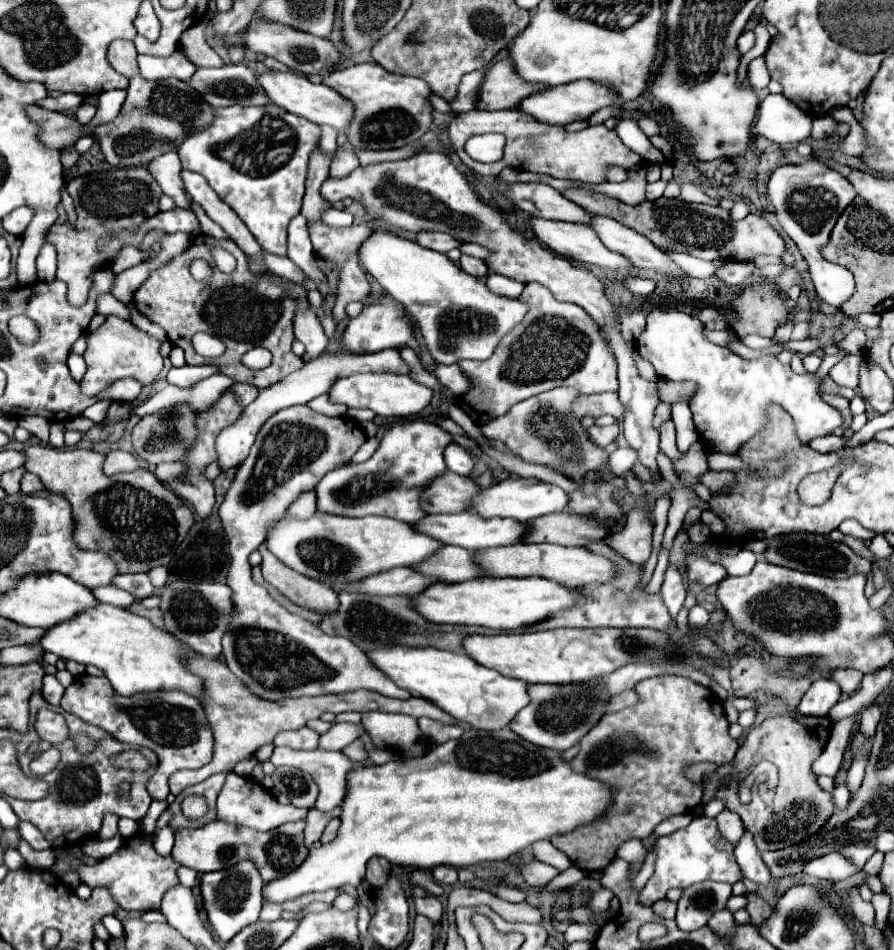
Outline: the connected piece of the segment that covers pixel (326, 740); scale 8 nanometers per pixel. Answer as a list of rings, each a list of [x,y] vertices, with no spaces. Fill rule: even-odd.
[[[337,723],[337,725],[333,725],[327,733],[321,735],[319,747],[321,747],[321,749],[341,751],[341,749],[347,747],[351,741],[359,739],[363,733],[365,733],[365,727],[363,727],[361,723]]]

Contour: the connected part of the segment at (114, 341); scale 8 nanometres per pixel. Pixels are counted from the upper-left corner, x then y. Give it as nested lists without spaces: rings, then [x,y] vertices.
[[[107,315],[105,323],[95,333],[87,335],[87,351],[83,353],[87,363],[87,373],[81,379],[81,391],[85,395],[99,395],[105,391],[109,383],[121,377],[133,377],[143,385],[151,385],[163,369],[163,357],[159,355],[159,345],[161,345],[159,339],[137,329],[127,319],[121,319],[117,315]]]

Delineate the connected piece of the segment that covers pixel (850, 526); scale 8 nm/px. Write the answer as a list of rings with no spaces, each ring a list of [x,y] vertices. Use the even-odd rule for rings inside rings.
[[[847,519],[843,521],[838,529],[844,534],[855,538],[871,540],[876,533],[863,528],[856,520]]]

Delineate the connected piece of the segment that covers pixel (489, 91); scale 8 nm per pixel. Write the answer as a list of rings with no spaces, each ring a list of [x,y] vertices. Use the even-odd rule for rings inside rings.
[[[497,61],[485,73],[485,81],[477,93],[477,109],[513,109],[517,103],[547,85],[529,85],[515,75],[511,61]]]

